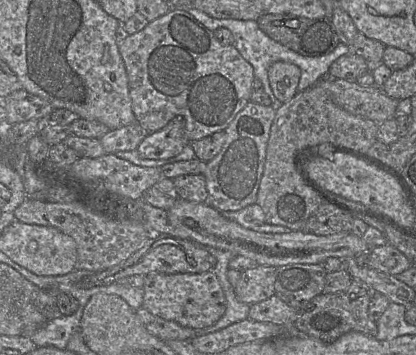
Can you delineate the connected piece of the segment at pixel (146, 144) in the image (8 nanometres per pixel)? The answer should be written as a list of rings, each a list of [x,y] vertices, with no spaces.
[[[176,116],[159,131],[149,133],[136,150],[142,159],[169,159],[180,154],[188,143],[184,118]]]

